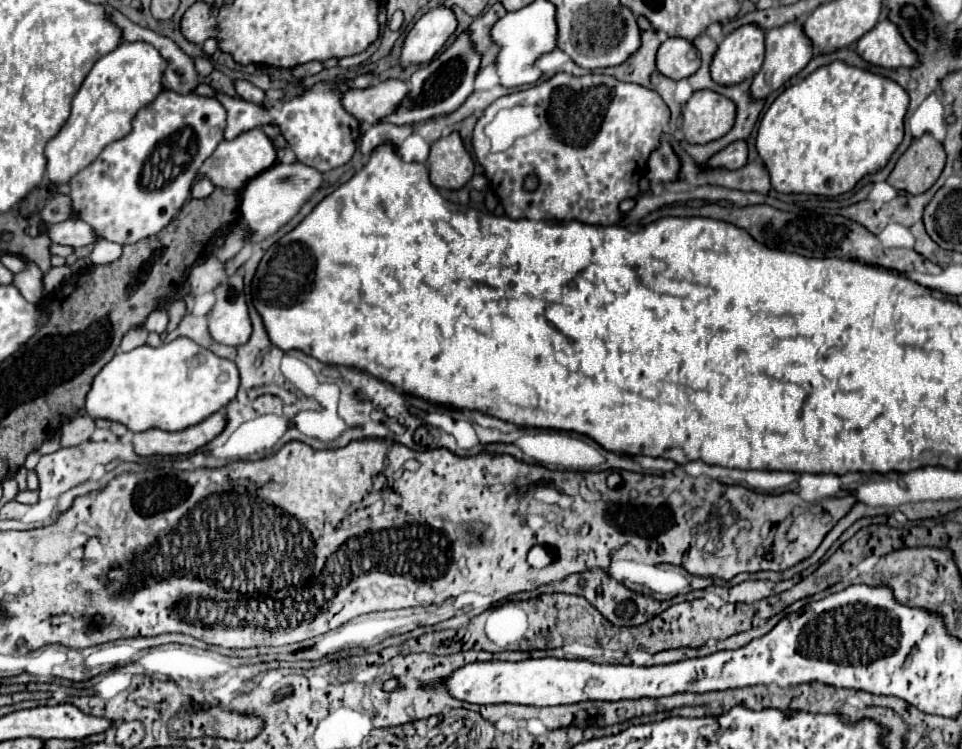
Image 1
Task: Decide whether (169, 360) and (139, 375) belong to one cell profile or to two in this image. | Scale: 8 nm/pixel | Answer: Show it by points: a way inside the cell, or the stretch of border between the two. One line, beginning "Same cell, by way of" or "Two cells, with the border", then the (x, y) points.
Same cell, by way of (155, 368)

